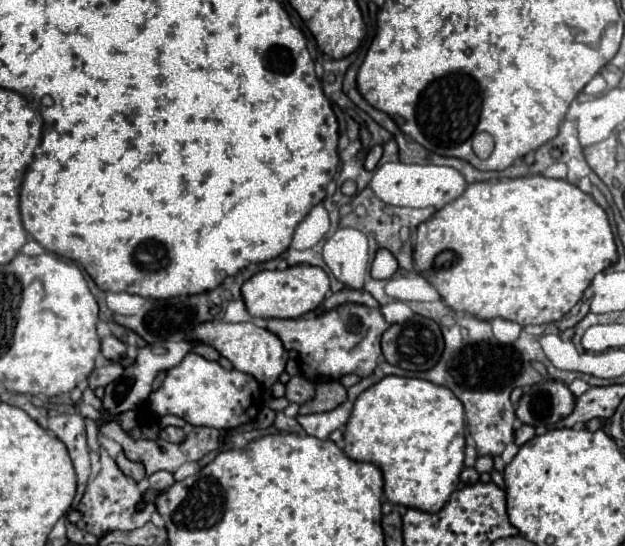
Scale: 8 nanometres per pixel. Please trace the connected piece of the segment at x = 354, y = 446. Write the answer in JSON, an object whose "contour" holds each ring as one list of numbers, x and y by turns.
{"contour":[[388,375,356,399,344,431,344,441,344,453,348,457,374,463,382,471,384,495,392,505,438,513,454,493,464,469,464,405,448,387,424,379]]}

